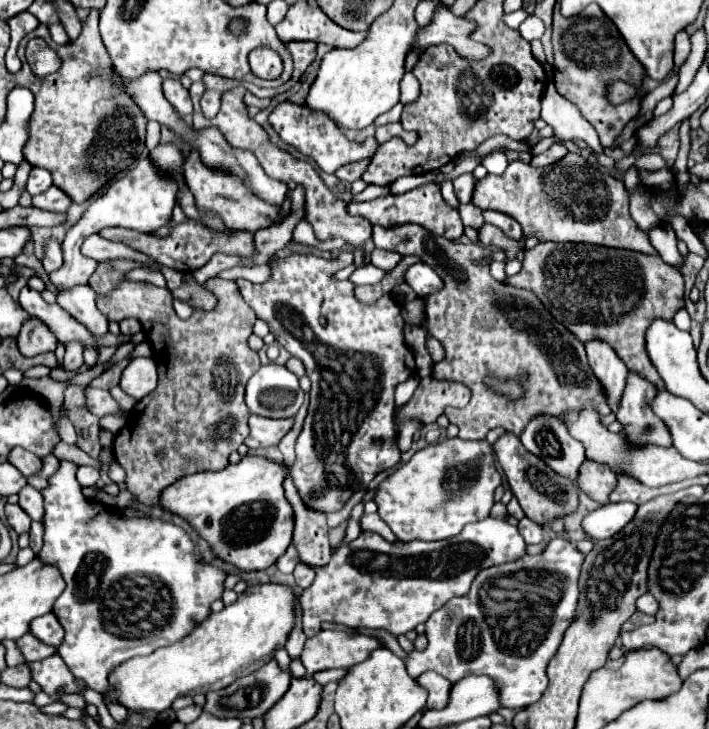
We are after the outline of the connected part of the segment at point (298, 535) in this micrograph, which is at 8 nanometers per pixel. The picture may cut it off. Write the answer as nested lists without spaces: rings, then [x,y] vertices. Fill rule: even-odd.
[[[290,476],[284,480],[284,490],[286,490],[288,502],[292,504],[292,508],[296,512],[294,546],[298,550],[302,562],[312,568],[320,568],[320,566],[328,564],[332,558],[332,546],[328,542],[326,516],[322,512],[308,510],[302,504]]]

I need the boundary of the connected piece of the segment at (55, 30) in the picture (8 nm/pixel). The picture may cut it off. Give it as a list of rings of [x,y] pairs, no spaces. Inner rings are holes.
[[[54,22],[54,24],[48,24],[48,30],[50,30],[50,36],[56,44],[68,44],[68,36],[64,32],[64,26],[60,22]]]

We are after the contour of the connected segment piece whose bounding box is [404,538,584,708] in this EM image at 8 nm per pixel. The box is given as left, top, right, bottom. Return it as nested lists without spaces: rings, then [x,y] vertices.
[[[554,538],[546,544],[542,554],[522,556],[516,562],[482,570],[472,582],[472,588],[466,596],[452,598],[428,618],[426,622],[428,646],[424,652],[412,650],[406,656],[404,662],[408,674],[412,678],[418,678],[422,672],[434,670],[440,676],[448,678],[452,684],[468,674],[488,674],[502,692],[504,708],[524,708],[534,704],[536,700],[540,700],[540,696],[548,686],[546,666],[556,654],[562,636],[574,618],[582,562],[584,554],[580,554],[574,544],[570,544],[564,538]]]

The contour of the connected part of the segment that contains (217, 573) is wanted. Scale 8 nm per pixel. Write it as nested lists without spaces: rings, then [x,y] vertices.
[[[60,460],[60,468],[50,476],[48,486],[42,490],[44,546],[38,558],[44,564],[56,564],[66,582],[64,592],[54,604],[54,614],[66,632],[58,654],[76,678],[84,680],[86,686],[104,692],[108,690],[104,686],[114,666],[174,644],[182,636],[188,636],[196,624],[204,622],[210,614],[210,604],[222,598],[228,574],[204,562],[200,550],[180,526],[154,518],[116,516],[102,502],[86,500],[76,480],[76,470],[78,464]]]

